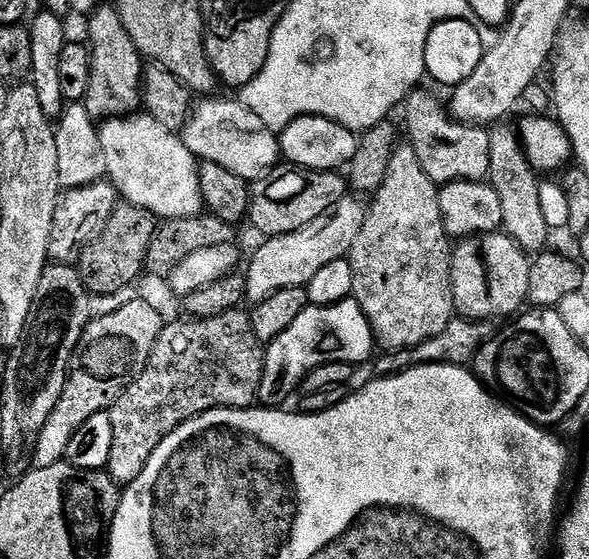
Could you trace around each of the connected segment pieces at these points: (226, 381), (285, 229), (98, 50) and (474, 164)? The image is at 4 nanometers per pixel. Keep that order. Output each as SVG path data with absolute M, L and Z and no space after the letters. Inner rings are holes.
M240 311L205 320L179 318L173 324L172 321L165 323L142 374L136 376L110 409L114 426L114 450L110 452L114 452L114 456L110 456L106 470L114 470L115 478L120 478L120 486L124 486L124 424L152 428L154 434L160 434L164 430L172 432L172 426L178 430L186 421L215 408L251 408L257 403L264 367L262 352L252 334L249 313ZM126 418L134 418L136 422L126 422Z
M285 167L285 172L277 171L269 175L269 180L261 178L251 185L251 200L248 204L247 219L261 232L261 237L292 234L296 230L327 214L349 191L347 179L339 171L315 172L309 168Z
M101 6L87 17L88 37L86 43L92 54L92 73L88 95L82 103L93 121L105 118L123 118L131 116L142 104L142 81L145 61L135 48L134 42L123 29L119 14L112 6Z
M416 90L406 101L408 108L408 136L412 149L418 154L422 170L437 186L453 184L459 180L483 181L489 175L490 136L483 127L462 124L453 119L449 109L439 104L428 92Z

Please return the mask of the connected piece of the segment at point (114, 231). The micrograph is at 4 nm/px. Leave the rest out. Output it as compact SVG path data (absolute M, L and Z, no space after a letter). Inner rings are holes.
M117 214L113 216L111 226L103 229L79 253L78 271L80 281L93 297L96 295L99 298L105 298L108 295L115 294L116 291L129 287L133 283L132 279L139 274L140 264L142 268L142 261L145 259L148 250L148 240L146 238L151 237L158 227L158 224L150 224L150 222L158 222L157 217L149 214L145 220L133 220L131 215ZM130 226L133 227L133 232L128 229Z

